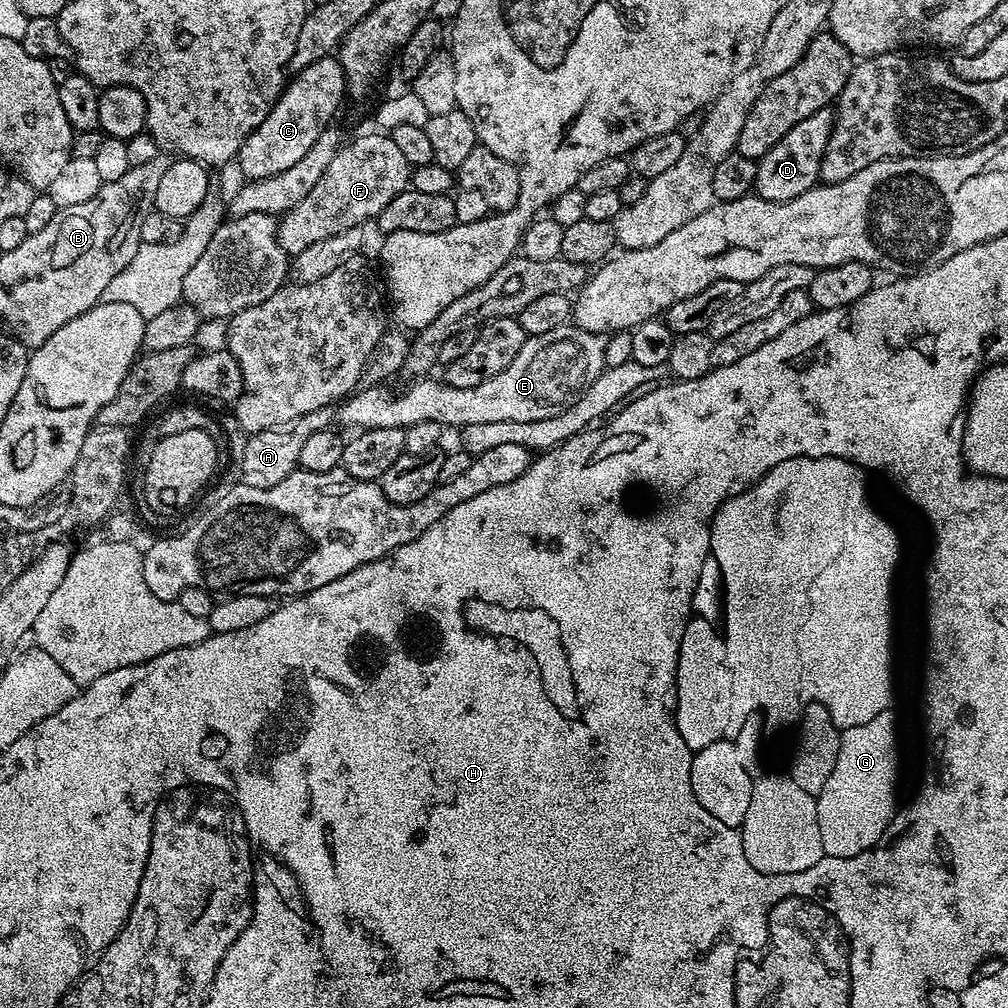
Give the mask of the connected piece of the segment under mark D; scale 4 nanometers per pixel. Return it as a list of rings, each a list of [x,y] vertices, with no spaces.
[[[831,107],[818,110],[810,118],[798,122],[790,134],[786,134],[765,156],[756,161],[755,195],[777,204],[790,202],[811,188],[817,187],[822,170],[822,158],[826,154],[826,142],[830,142],[834,112]]]

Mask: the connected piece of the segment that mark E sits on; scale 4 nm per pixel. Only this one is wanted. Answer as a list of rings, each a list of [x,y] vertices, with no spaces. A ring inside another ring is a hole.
[[[575,323],[563,324],[560,328],[548,331],[546,334],[527,337],[518,350],[514,362],[502,370],[502,374],[494,374],[486,382],[482,382],[473,388],[455,388],[445,384],[443,379],[416,378],[411,381],[409,388],[401,392],[389,392],[386,386],[364,386],[353,391],[339,405],[340,420],[344,424],[353,424],[356,430],[376,427],[408,428],[412,423],[430,419],[443,426],[457,424],[481,424],[482,422],[538,422],[542,418],[550,418],[562,410],[566,410],[576,399],[604,373],[606,361],[604,361],[605,337],[599,332],[587,332],[576,327]]]

